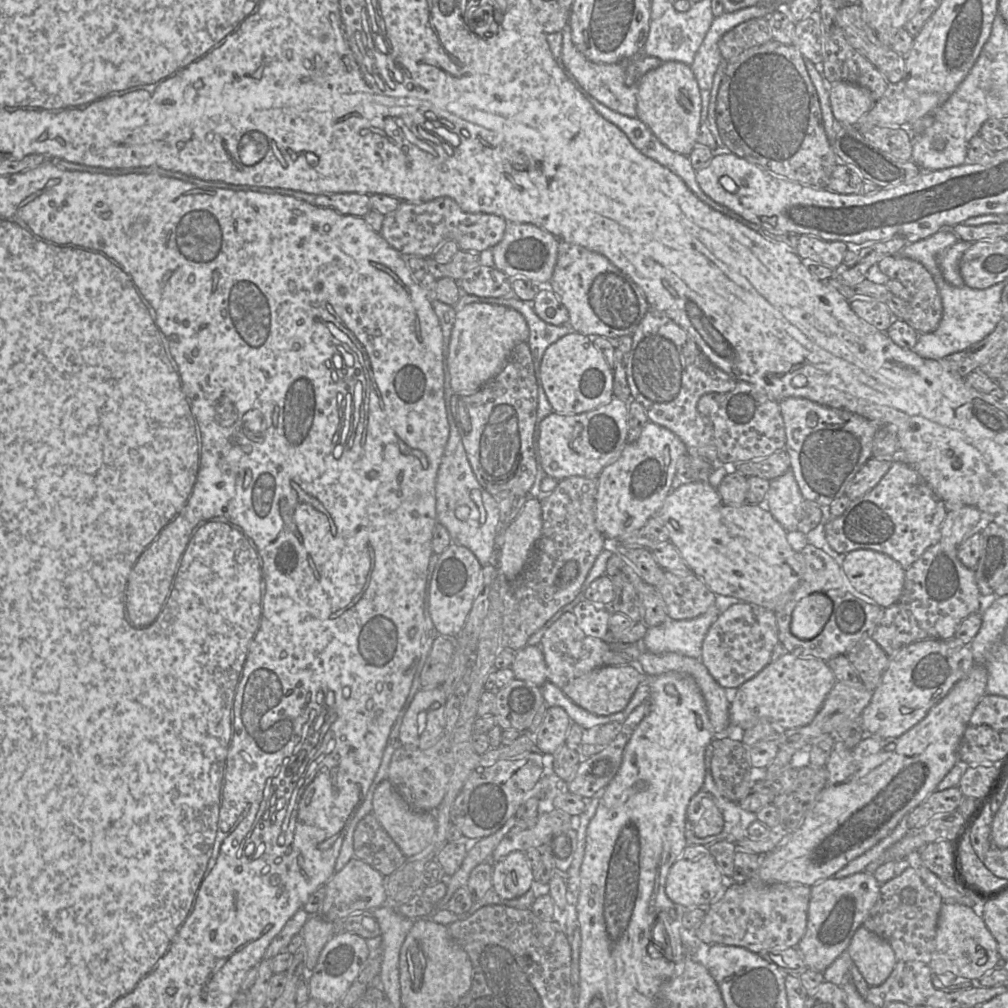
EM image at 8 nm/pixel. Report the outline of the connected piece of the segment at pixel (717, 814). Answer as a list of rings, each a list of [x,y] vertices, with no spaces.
[[[700,790],[689,802],[689,811],[697,810],[703,806],[703,812],[699,820],[693,826],[694,834],[698,838],[705,838],[711,835],[718,834],[722,831],[724,826],[724,819],[722,813],[709,798],[709,793],[704,794],[704,790]]]

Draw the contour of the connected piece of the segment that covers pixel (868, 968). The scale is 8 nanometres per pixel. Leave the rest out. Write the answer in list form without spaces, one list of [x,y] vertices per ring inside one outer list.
[[[863,926],[855,931],[846,952],[870,987],[885,982],[897,962],[890,944]]]

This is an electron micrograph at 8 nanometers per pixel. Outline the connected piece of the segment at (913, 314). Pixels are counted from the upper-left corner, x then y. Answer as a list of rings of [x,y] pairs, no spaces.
[[[901,254],[887,256],[878,262],[878,267],[890,280],[899,281],[910,294],[908,313],[903,320],[919,334],[935,331],[943,316],[942,299],[929,271],[919,262]]]

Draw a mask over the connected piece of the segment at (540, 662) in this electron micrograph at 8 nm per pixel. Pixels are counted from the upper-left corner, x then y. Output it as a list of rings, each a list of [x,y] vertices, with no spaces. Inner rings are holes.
[[[526,645],[515,651],[510,667],[515,679],[531,682],[542,687],[547,681],[547,666],[544,655],[538,645]]]

